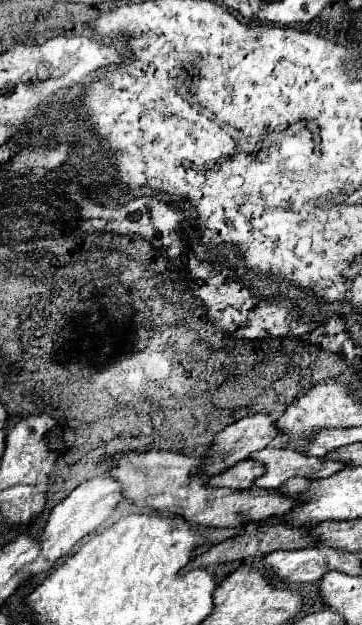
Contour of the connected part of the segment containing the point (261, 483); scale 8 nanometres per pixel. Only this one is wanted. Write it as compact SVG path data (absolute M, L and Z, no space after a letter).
M265 447L261 451L255 451L249 455L249 459L259 461L265 467L265 473L253 483L255 487L263 487L263 489L275 489L295 475L303 477L313 473L317 479L331 477L333 473L345 467L343 463L337 461L309 457L293 449L275 449L275 447Z

